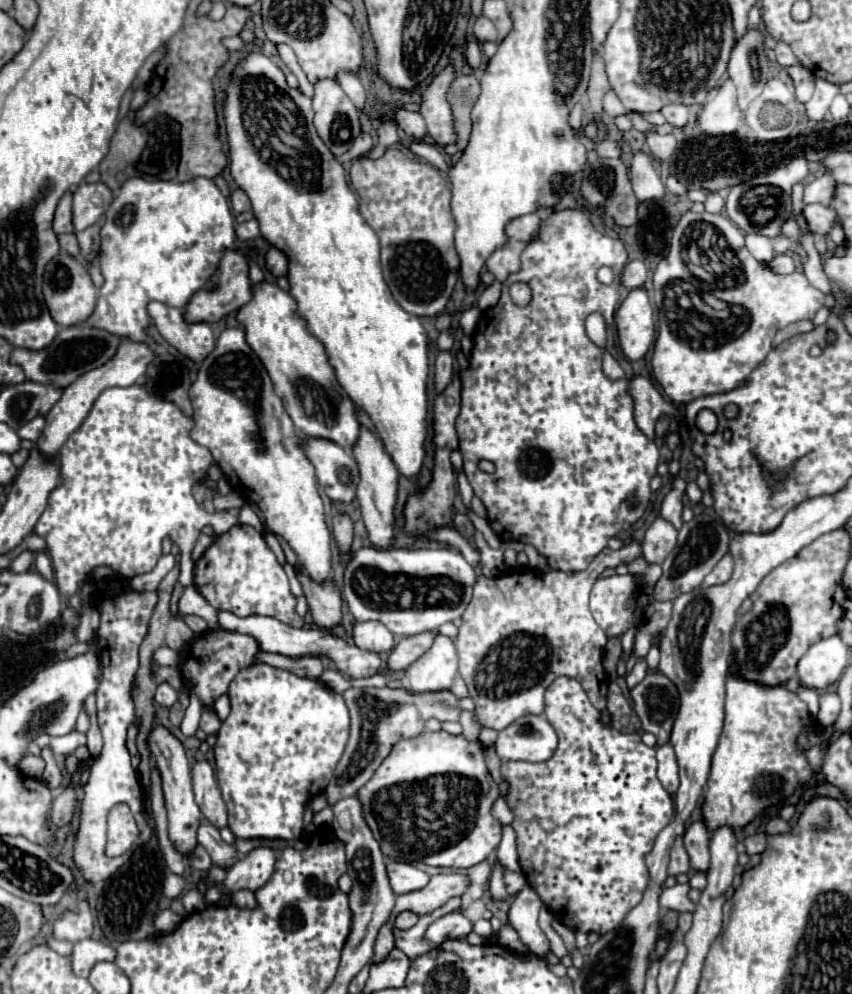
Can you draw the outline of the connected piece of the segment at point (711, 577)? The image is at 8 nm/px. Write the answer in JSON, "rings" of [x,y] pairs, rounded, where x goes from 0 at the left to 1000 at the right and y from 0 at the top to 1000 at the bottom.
{"rings":[[[851,558],[842,568],[839,568],[839,572],[825,582],[825,587],[823,587],[823,591],[837,591],[837,589],[846,589],[846,587],[851,587],[851,585],[856,585],[856,580],[858,580],[858,576],[860,576],[860,560],[858,558]]]}

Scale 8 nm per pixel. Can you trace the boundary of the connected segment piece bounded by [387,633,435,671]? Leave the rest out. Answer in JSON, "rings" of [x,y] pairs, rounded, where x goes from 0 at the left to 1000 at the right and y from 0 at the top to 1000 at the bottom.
{"rings":[[[492,637],[485,641],[473,641],[454,661],[454,673],[475,675],[485,665],[489,665],[506,651],[508,643],[511,637]]]}

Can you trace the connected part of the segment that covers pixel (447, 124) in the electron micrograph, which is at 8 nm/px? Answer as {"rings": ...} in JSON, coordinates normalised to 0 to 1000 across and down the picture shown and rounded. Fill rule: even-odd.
{"rings":[[[525,65],[496,94],[496,104],[492,112],[501,124],[504,136],[518,148],[534,144],[532,116],[529,116],[529,106],[525,104],[525,90],[532,79],[534,79],[534,71],[529,65]]]}

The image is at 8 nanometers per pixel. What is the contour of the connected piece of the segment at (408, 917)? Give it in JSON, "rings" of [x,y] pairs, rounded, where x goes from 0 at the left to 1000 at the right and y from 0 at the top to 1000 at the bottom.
{"rings":[[[473,916],[471,921],[466,921],[464,925],[464,933],[466,935],[482,935],[489,929],[489,921],[485,921],[485,916]]]}

